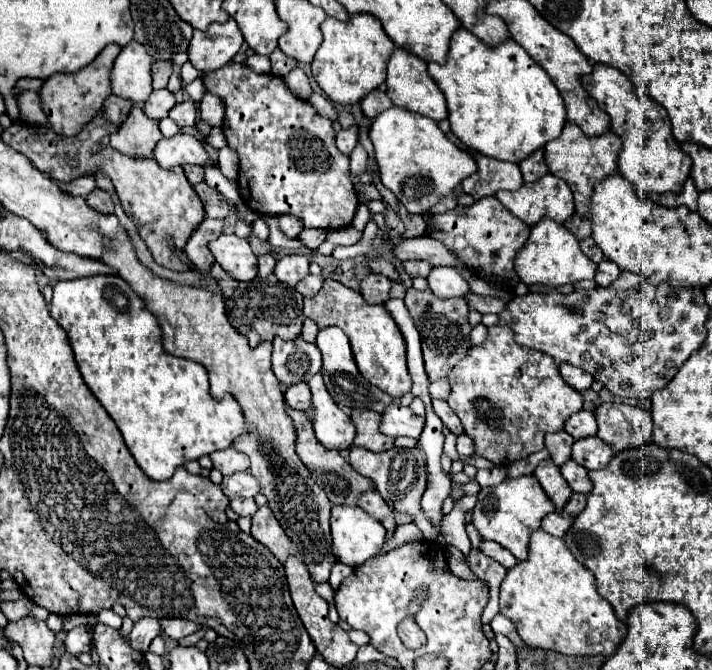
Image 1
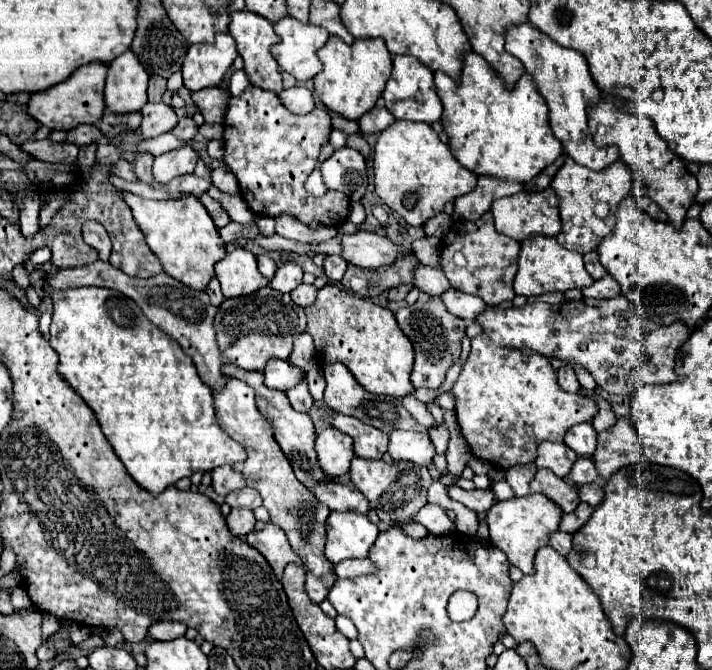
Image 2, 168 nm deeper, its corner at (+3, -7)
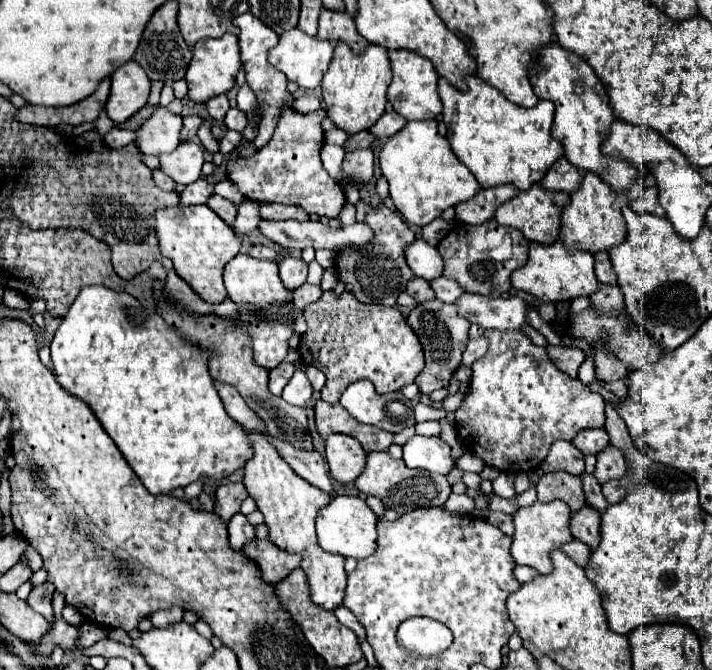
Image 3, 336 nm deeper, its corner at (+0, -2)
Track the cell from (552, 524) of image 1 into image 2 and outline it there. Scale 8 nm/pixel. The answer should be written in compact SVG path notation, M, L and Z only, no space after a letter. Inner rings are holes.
M554 532L550 538L550 546L556 548L562 556L568 556L568 550L572 550L572 534L566 532Z

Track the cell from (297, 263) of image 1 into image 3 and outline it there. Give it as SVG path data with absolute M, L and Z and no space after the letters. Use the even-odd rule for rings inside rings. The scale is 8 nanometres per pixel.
M285 257L283 261L279 261L279 277L281 277L285 289L289 289L289 291L297 289L307 279L307 263L303 259Z

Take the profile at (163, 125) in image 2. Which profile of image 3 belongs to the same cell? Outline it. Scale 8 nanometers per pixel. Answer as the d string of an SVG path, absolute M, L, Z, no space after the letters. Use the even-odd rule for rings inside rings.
M157 105L153 115L137 131L137 147L145 155L171 153L181 141L179 133L183 127L183 117L171 113L167 107Z

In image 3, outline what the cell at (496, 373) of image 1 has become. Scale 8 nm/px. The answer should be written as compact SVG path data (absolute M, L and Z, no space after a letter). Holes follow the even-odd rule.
M487 329L483 337L489 341L489 349L473 363L469 391L461 407L455 411L457 433L469 453L481 457L489 467L497 467L507 473L531 471L547 457L547 449L553 441L571 441L579 429L605 425L605 399L599 393L593 393L579 379L571 379L563 371L555 369L547 349L533 345L523 331L499 333Z

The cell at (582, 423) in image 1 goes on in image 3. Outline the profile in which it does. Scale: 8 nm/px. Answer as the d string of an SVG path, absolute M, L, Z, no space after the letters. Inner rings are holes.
M583 429L571 443L583 453L599 453L609 445L609 435L605 429Z

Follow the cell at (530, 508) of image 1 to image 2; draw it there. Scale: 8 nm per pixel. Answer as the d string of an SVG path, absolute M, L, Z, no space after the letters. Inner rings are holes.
M528 494L522 498L512 498L506 502L498 502L488 510L488 528L490 528L490 540L494 546L498 546L506 556L508 562L516 568L520 568L524 574L534 572L534 556L536 552L548 544L550 534L558 530L562 518L560 506L556 506L552 500L548 500L544 494Z

